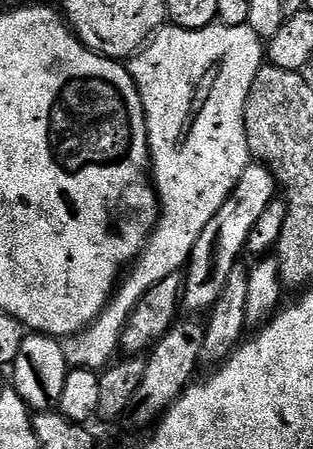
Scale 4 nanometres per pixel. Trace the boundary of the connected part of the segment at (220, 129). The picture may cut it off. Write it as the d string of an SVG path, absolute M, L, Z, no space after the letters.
M167 24L130 59L131 78L141 96L143 115L147 121L147 143L151 149L149 173L161 213L146 248L118 283L107 307L80 334L62 339L65 360L70 369L97 372L110 363L116 357L114 354L120 353L123 329L141 296L145 296L153 284L165 280L165 276L173 276L186 267L193 252L193 244L197 244L197 236L201 236L201 232L205 232L205 224L217 216L221 204L225 204L241 172L245 172L249 164L251 149L247 146L245 132L245 100L249 96L249 88L253 88L257 72L264 64L264 43L247 24L239 27L212 24L200 30L186 30Z

